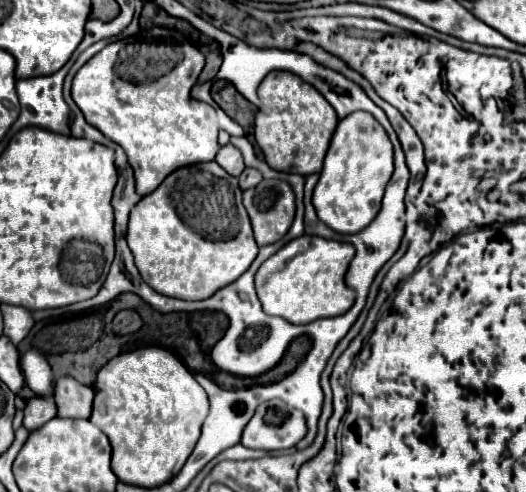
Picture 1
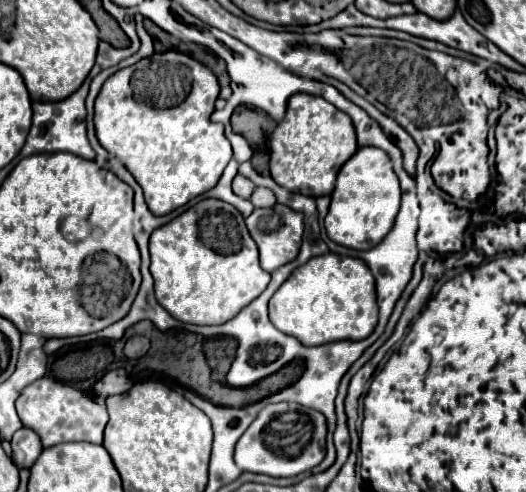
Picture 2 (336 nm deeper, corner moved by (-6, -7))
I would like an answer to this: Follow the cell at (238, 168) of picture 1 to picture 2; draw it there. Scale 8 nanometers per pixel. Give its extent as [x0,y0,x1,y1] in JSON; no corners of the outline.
[232,175,256,199]

